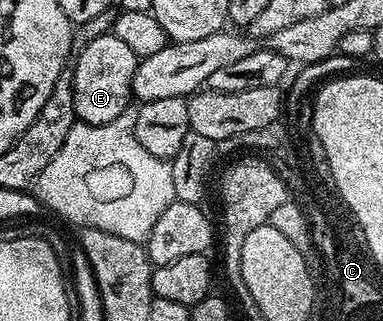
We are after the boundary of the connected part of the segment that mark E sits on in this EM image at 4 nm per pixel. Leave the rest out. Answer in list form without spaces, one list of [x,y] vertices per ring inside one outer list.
[[[112,34],[87,42],[80,51],[76,53],[71,64],[75,114],[78,121],[91,126],[103,126],[107,122],[115,122],[119,114],[130,108],[131,101],[134,99],[133,79],[139,58],[135,50],[130,50],[118,36]]]

